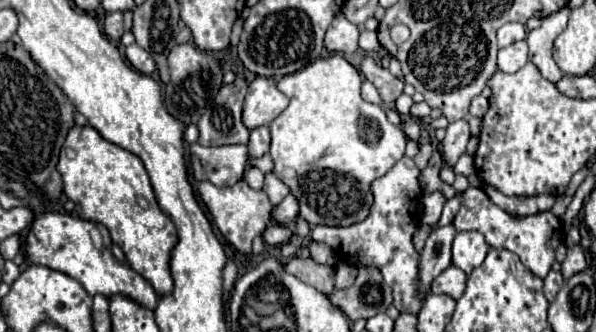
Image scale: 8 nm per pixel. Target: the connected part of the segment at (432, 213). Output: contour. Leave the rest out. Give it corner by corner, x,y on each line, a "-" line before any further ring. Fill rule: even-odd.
430,193
430,195
424,195
422,199
422,211
420,211
420,221
434,227
440,213
442,213
442,207
444,207
444,197
440,193

